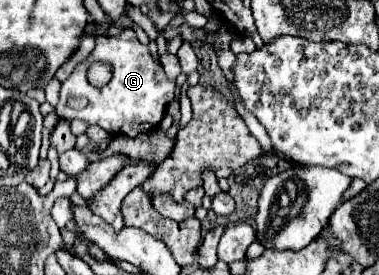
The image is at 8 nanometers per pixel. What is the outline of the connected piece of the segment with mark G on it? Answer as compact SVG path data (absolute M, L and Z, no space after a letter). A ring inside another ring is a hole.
M126 28L118 36L96 38L96 48L90 52L90 56L74 68L70 78L66 78L62 82L59 101L56 104L56 114L66 120L78 118L88 124L96 124L96 126L108 130L110 134L136 136L140 132L150 132L160 124L172 98L174 98L174 82L168 80L162 66L158 66L152 60L148 46L144 46L136 38L136 32L132 28ZM94 62L104 62L104 64L112 66L112 78L102 88L92 86L86 78L88 68ZM64 90L66 90L66 97L64 97ZM68 96L70 98L82 98L82 96L88 98L88 106L84 110L72 110L67 105ZM118 112L120 112L120 118L118 118Z

